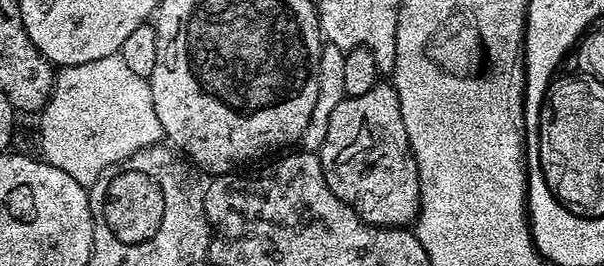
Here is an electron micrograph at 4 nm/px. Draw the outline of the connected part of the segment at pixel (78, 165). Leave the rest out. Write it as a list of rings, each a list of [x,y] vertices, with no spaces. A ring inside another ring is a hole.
[[[117,54],[90,63],[61,66],[55,74],[50,101],[38,120],[43,160],[87,187],[94,184],[103,170],[119,164],[145,146],[157,144],[164,135],[152,100],[149,80],[133,74]]]

